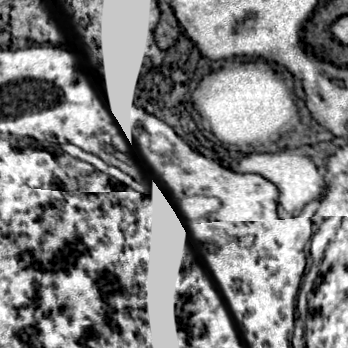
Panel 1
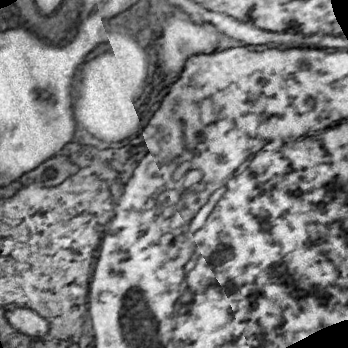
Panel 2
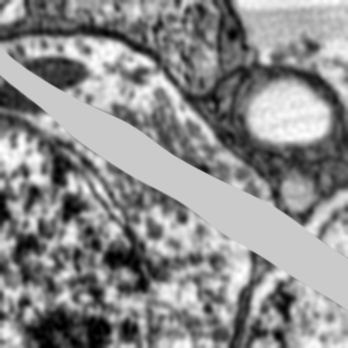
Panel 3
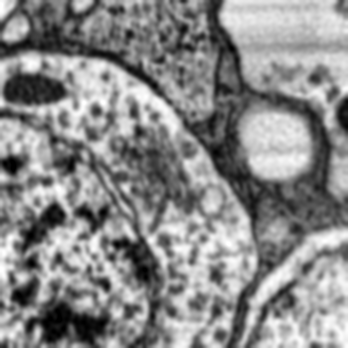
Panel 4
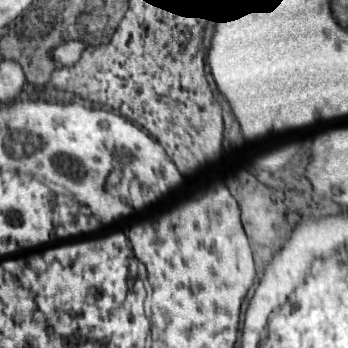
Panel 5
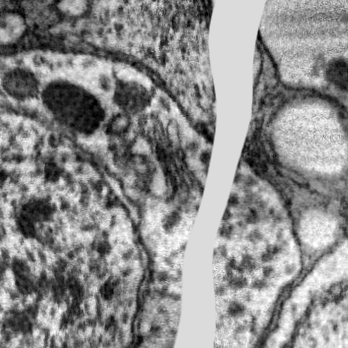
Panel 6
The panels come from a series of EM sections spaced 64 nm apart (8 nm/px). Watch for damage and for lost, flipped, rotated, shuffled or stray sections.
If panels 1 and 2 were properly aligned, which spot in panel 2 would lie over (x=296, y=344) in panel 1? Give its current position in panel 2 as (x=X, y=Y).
(x=347, y=44)

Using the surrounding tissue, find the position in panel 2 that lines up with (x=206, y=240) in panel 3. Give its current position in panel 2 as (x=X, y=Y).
(x=213, y=104)

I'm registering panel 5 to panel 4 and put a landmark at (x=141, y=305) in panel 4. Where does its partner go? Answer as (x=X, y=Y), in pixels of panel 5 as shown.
(x=139, y=314)

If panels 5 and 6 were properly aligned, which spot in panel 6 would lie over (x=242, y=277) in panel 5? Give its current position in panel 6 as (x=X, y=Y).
(x=286, y=272)

